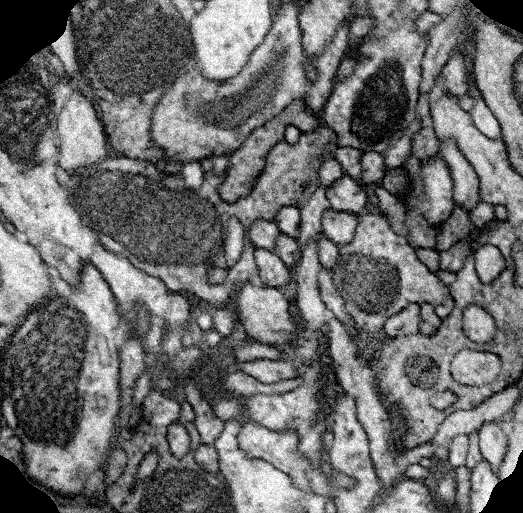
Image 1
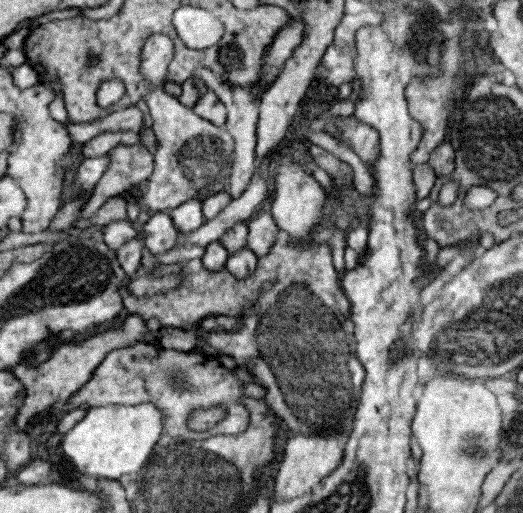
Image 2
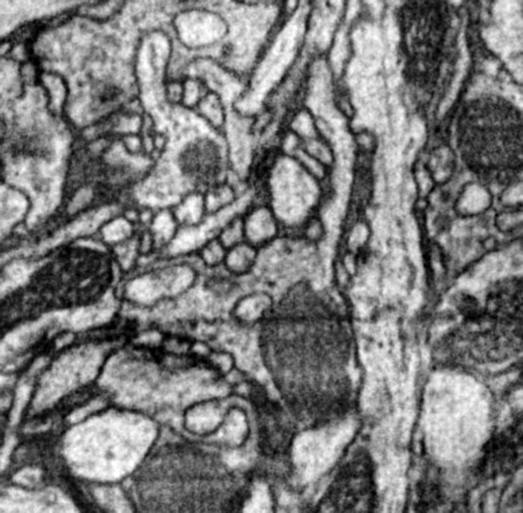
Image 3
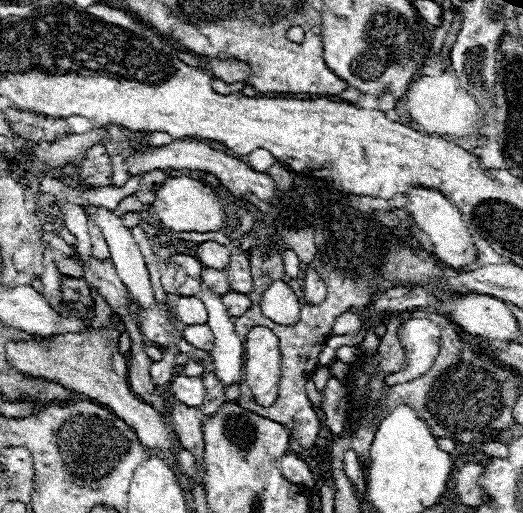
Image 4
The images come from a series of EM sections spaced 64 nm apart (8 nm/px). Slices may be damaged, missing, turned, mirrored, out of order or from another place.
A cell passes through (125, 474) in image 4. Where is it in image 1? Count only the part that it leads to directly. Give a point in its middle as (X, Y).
(499, 183)

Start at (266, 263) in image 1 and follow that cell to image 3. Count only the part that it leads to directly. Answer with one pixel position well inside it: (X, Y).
(260, 226)

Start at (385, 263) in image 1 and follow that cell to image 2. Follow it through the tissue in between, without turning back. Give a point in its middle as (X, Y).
(195, 159)

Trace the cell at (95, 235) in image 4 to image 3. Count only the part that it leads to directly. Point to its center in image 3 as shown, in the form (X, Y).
(210, 108)

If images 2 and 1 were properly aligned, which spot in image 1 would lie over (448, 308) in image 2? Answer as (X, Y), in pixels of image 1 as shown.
(95, 355)

